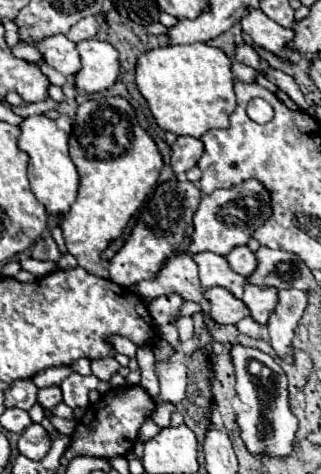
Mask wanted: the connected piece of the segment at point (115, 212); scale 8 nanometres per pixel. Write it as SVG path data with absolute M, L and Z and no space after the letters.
M120 96L92 98L80 104L68 144L70 144L70 158L78 170L80 182L78 182L78 198L72 204L70 214L64 214L58 224L64 232L66 248L78 260L78 266L92 272L94 276L108 278L108 270L104 268L100 254L110 244L110 240L118 238L124 232L134 212L143 208L148 194L153 190L154 184L157 184L158 176L162 172L162 166L164 166L162 154L156 142L152 140L152 136L140 126L130 102Z

